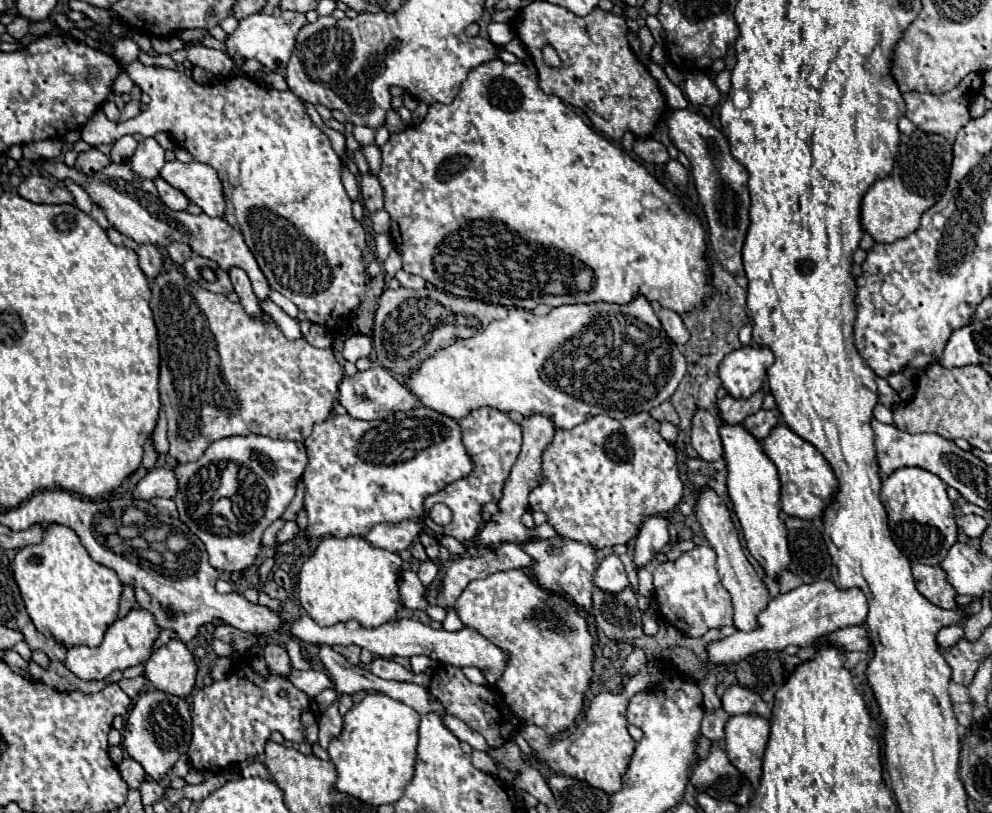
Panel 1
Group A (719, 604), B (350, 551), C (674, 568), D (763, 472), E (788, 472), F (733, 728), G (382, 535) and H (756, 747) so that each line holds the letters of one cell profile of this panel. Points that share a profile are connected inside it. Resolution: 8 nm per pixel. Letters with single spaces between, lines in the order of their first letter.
A C
B
D
E
F H
G

